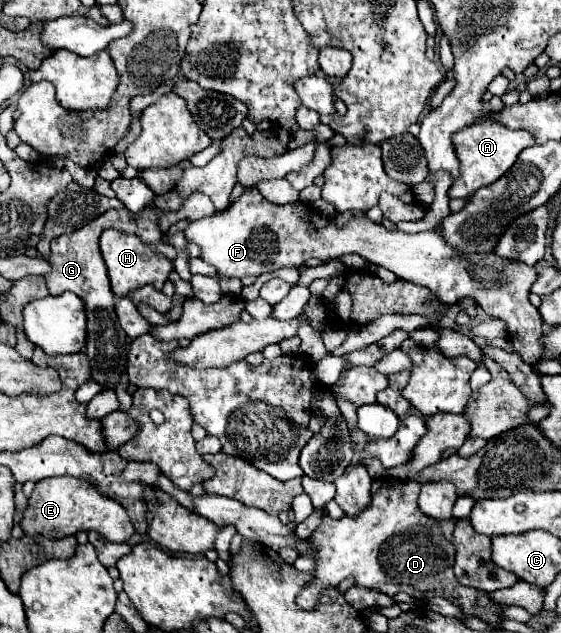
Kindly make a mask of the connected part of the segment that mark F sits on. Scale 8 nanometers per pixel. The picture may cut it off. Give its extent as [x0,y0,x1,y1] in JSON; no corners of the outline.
[185,188,543,364]

